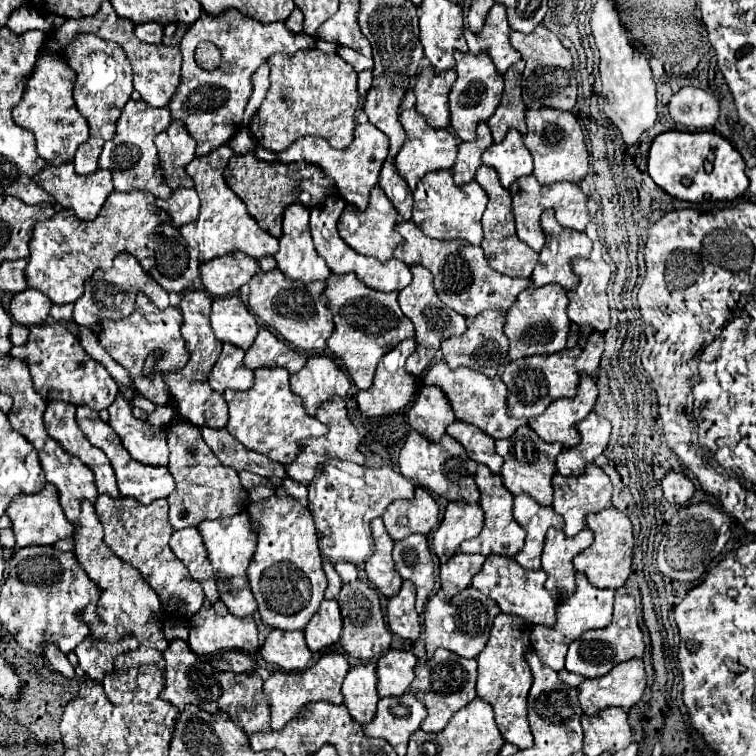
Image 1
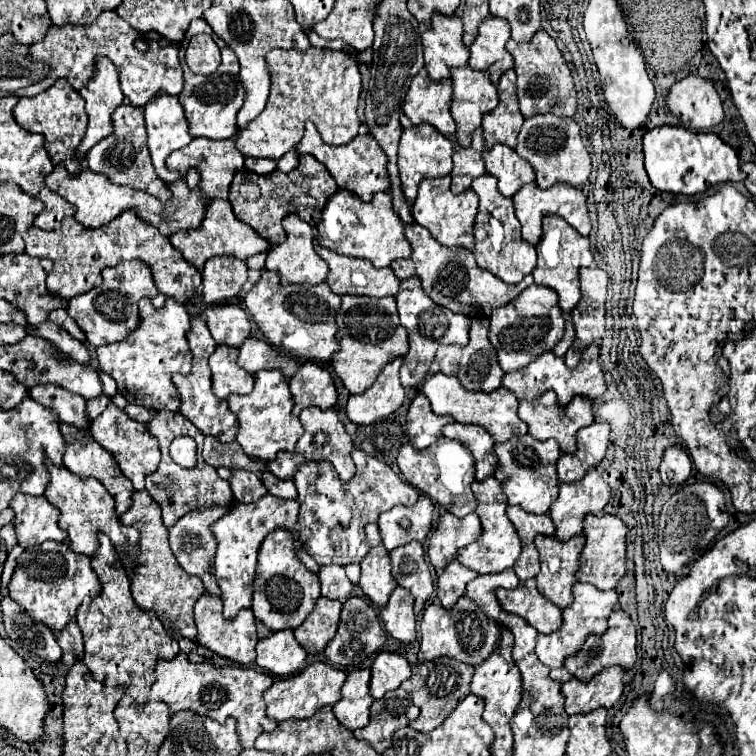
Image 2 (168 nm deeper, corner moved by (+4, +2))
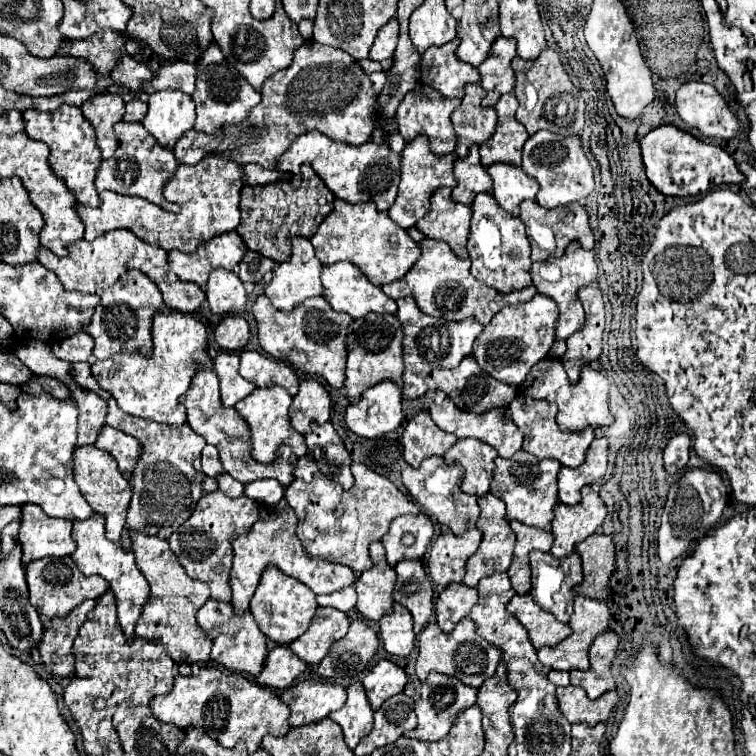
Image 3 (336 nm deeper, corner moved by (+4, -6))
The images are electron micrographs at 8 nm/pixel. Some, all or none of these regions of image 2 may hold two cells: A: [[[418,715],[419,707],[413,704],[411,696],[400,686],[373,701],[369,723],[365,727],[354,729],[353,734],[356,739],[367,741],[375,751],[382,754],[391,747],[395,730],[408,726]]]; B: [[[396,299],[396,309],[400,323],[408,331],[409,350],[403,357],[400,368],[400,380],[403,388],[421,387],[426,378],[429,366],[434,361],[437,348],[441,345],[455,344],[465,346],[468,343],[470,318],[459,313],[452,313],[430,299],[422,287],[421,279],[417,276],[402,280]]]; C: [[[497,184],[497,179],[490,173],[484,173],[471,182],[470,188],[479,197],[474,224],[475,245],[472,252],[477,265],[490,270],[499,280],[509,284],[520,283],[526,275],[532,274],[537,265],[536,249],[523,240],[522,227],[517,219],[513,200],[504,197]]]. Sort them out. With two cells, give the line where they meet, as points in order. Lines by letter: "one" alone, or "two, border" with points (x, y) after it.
A: one
B: one
C: one

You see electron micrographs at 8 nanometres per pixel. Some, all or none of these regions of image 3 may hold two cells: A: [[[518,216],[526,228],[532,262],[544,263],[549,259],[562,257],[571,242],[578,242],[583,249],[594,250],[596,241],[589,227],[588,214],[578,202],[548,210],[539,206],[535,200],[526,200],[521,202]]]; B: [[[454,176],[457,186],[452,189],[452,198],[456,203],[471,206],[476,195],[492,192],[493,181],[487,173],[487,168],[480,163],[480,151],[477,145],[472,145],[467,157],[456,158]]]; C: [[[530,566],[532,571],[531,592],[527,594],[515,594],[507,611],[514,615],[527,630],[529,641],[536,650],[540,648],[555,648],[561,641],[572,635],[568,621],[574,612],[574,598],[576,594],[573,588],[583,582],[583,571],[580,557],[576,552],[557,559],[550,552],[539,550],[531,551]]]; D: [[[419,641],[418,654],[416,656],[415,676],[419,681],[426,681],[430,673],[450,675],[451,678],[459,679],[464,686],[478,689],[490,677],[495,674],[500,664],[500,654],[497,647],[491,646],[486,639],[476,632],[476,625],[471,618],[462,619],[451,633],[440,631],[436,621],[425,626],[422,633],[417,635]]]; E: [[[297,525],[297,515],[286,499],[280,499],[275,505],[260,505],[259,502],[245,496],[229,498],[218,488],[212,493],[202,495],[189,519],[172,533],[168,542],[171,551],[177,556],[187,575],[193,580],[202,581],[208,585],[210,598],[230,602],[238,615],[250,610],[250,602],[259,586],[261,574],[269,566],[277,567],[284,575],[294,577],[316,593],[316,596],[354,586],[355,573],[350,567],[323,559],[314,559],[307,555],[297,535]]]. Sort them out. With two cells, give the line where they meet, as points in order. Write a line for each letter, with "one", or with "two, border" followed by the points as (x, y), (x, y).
A: one
B: one
C: two, border (530, 592), (532, 598), (541, 607), (548, 610), (560, 622), (567, 624)
D: one
E: two, border (261, 505), (258, 518), (253, 525), (231, 541), (233, 556), (229, 571), (230, 601)

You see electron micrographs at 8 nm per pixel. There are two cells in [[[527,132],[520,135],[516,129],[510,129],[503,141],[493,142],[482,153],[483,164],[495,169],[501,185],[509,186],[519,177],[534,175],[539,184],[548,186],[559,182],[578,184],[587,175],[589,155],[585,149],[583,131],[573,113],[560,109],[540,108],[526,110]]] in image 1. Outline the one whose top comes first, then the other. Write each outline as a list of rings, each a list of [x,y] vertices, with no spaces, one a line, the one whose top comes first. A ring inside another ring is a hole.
[[[540,108],[526,110],[525,147],[534,161],[532,175],[539,184],[548,186],[559,182],[578,184],[587,175],[589,155],[585,149],[583,131],[573,113],[560,109]]]
[[[510,129],[503,141],[493,142],[482,153],[483,164],[495,169],[501,185],[509,190],[509,186],[519,177],[532,175],[534,161],[524,143],[524,135],[516,129]]]

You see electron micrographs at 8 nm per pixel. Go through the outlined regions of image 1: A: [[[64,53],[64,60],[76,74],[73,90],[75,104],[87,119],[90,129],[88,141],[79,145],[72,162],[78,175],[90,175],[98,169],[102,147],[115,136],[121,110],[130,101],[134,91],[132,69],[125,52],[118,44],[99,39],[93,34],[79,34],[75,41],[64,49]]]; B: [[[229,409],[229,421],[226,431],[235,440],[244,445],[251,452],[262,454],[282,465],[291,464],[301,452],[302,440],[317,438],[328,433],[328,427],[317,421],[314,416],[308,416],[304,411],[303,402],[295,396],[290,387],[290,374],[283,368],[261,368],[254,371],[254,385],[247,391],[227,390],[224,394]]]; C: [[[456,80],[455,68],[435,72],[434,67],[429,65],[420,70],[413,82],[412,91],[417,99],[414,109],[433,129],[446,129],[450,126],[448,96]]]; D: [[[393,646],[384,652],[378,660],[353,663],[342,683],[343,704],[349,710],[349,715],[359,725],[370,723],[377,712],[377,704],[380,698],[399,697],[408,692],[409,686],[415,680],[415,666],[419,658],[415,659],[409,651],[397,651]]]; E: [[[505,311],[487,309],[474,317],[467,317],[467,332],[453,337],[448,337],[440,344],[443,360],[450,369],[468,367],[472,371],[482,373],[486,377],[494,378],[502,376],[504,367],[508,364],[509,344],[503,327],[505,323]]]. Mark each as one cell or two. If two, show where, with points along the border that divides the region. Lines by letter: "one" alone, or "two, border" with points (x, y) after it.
A: one
B: one
C: one
D: two, border (376, 660), (376, 692), (380, 697)
E: one

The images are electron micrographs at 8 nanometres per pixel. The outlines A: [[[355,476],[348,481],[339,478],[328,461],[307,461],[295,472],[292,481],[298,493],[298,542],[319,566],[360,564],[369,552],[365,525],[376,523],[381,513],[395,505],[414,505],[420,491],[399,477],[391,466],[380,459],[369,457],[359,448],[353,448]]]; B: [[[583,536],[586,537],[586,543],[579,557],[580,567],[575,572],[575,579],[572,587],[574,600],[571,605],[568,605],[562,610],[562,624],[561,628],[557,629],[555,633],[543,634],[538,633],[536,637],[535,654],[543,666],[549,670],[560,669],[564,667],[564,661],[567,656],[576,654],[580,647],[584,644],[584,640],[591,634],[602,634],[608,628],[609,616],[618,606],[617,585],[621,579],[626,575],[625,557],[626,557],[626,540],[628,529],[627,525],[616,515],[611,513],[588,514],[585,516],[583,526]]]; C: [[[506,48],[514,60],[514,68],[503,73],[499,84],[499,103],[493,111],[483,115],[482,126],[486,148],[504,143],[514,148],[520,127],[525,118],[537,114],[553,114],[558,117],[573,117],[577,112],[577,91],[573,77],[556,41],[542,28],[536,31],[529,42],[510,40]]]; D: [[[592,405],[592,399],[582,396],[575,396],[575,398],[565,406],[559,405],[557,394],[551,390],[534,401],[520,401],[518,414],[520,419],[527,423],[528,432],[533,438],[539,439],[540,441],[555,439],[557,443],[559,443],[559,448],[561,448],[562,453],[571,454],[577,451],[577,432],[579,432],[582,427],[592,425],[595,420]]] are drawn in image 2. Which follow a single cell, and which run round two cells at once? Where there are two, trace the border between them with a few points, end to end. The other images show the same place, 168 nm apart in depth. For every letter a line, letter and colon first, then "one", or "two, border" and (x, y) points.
A: one
B: two, border (576, 582), (590, 582), (600, 590), (615, 589)
C: two, border (514, 68), (515, 93), (518, 107), (526, 117)
D: one

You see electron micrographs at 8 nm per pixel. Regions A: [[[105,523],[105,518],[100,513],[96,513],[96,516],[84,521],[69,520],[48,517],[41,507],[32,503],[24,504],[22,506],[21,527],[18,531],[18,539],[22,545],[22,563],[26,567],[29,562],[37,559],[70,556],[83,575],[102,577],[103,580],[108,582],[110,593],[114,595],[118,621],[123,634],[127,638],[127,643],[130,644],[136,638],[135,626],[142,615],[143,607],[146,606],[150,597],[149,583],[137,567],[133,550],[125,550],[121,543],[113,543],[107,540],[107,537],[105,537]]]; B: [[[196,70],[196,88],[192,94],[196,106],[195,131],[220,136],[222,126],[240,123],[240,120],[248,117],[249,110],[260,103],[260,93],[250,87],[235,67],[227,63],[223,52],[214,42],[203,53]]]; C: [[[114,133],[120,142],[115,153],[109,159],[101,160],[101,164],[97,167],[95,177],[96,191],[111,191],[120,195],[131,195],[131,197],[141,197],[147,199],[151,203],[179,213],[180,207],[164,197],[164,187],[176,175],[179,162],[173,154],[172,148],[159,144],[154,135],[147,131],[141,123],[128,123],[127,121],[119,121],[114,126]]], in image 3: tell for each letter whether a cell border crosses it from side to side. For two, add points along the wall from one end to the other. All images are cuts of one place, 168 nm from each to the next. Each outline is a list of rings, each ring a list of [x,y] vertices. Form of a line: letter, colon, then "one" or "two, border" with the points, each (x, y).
A: two, border (72, 520), (71, 535), (76, 546), (70, 556)
B: one
C: one

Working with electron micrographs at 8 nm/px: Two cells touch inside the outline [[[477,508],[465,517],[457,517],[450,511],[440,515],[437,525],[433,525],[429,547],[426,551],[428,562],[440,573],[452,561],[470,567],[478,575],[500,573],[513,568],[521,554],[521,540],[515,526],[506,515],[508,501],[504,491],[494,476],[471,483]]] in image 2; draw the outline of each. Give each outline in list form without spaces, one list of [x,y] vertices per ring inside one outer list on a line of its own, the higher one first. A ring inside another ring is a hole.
[[[494,476],[486,477],[483,481],[473,480],[471,487],[477,502],[477,508],[474,512],[477,513],[481,522],[481,535],[477,537],[474,543],[469,543],[469,545],[459,549],[458,554],[456,554],[456,561],[465,567],[470,567],[478,575],[509,570],[515,565],[522,548],[515,526],[506,515],[508,501],[504,491]]]
[[[447,511],[440,516],[437,525],[433,525],[426,551],[428,562],[438,573],[452,561],[456,561],[459,549],[474,543],[482,530],[479,516],[475,512],[457,517]]]

